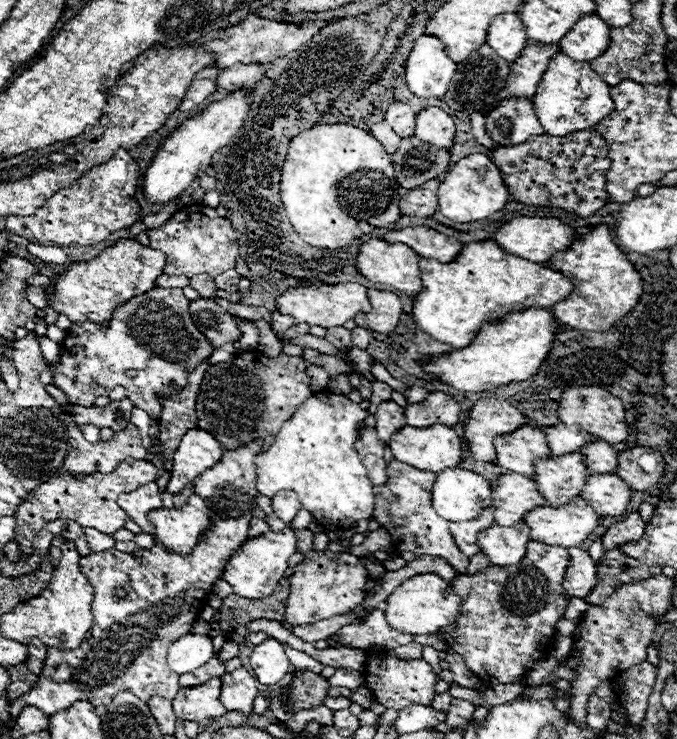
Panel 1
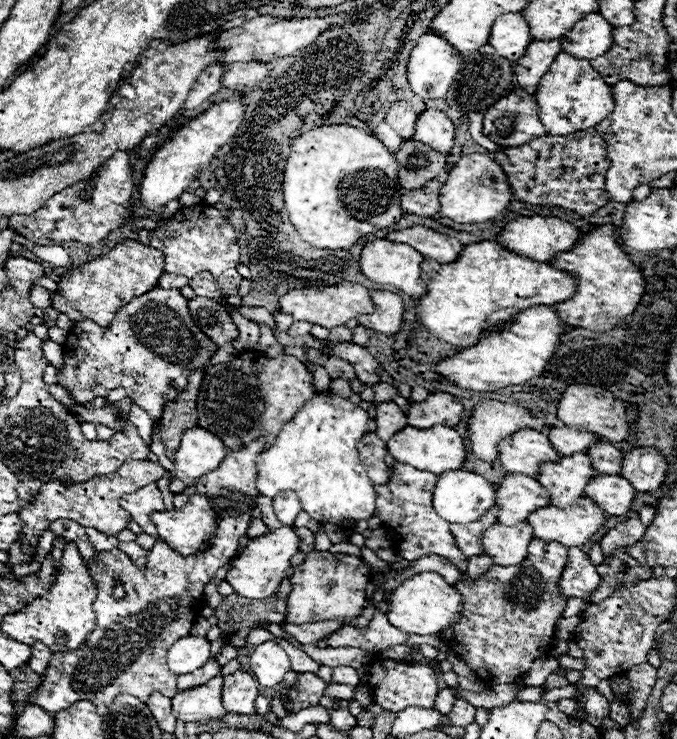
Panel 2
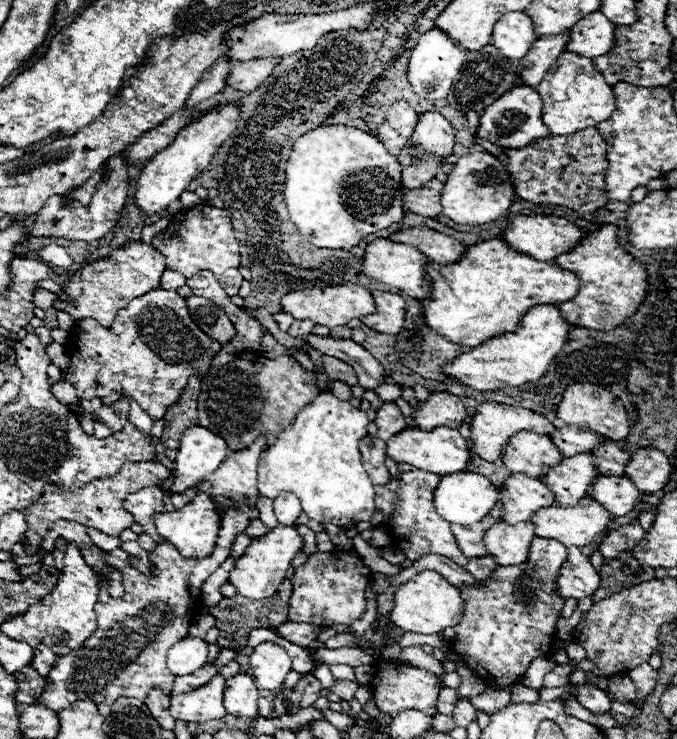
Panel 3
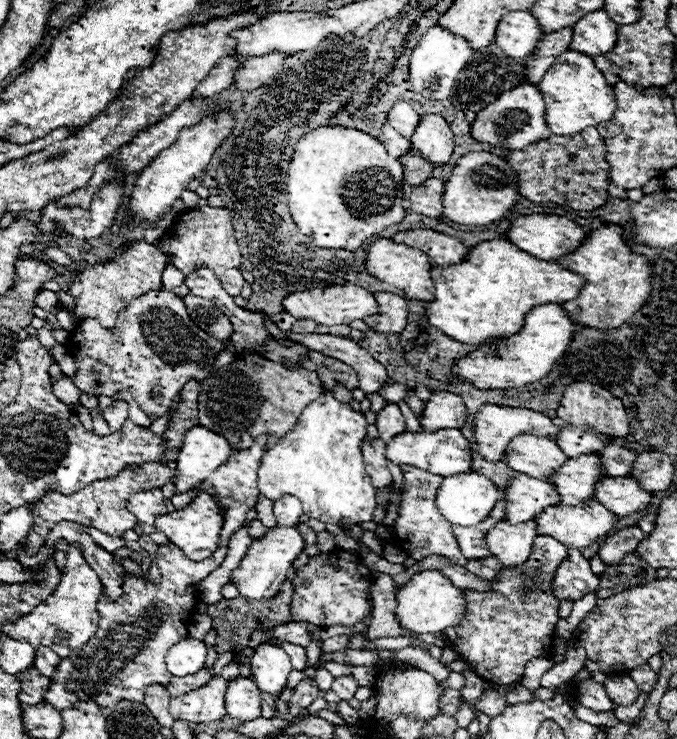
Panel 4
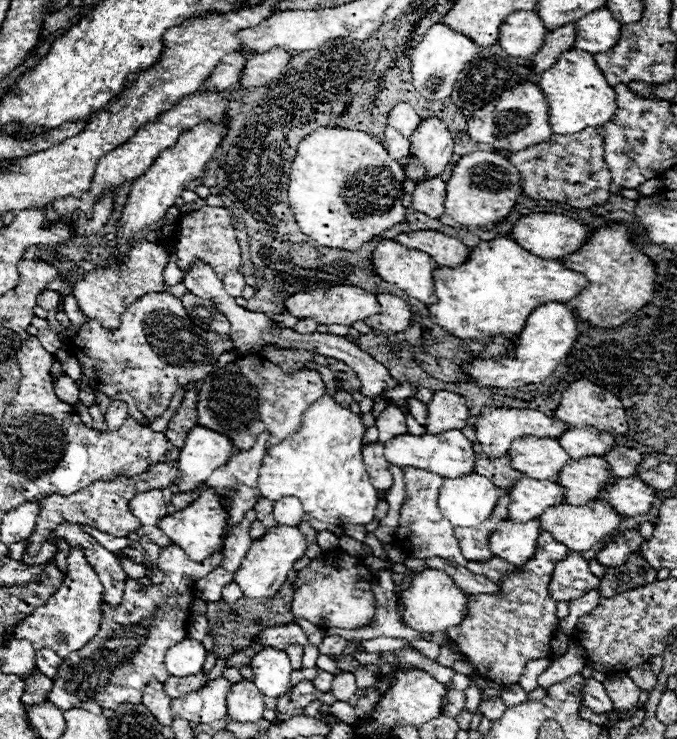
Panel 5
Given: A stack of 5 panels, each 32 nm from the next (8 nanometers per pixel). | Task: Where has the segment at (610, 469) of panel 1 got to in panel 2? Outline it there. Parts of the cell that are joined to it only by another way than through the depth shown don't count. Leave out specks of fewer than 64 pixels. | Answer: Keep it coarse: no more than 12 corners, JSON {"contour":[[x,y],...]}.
{"contour":[[610,442],[590,448],[598,474],[620,474],[624,452]]}

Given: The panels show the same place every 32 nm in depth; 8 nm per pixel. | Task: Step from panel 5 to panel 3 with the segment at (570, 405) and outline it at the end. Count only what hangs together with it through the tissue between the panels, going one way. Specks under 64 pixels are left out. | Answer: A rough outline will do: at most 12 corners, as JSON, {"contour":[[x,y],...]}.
{"contour":[[594,384],[564,390],[558,418],[610,438],[628,436],[622,402]]}

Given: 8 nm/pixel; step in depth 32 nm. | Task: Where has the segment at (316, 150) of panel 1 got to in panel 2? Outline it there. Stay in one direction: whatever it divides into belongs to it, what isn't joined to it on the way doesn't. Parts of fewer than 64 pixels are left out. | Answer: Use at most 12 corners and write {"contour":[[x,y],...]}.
{"contour":[[372,134],[292,140],[282,192],[316,248],[396,224],[398,162]]}

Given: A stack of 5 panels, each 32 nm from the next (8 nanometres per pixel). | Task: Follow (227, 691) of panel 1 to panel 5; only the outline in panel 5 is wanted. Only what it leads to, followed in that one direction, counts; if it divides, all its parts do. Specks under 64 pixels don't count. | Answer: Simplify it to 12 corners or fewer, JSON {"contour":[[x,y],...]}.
{"contour":[[248,680],[232,684],[226,702],[236,722],[258,722],[264,696]]}

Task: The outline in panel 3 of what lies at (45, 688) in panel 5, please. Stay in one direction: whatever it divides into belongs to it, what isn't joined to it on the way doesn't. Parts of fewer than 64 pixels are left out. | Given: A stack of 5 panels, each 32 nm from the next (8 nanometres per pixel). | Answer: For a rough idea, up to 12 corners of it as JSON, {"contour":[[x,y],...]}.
{"contour":[[30,666],[16,672],[18,696],[24,704],[36,704],[46,678]]}

